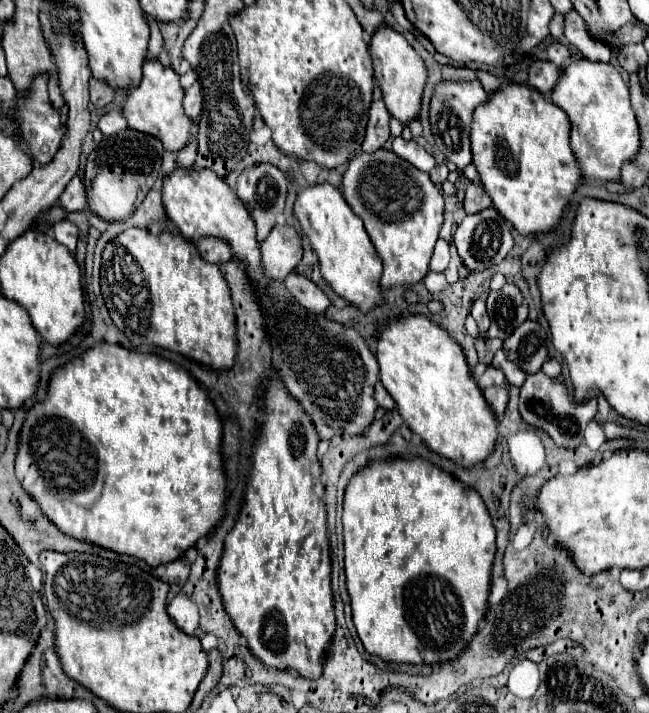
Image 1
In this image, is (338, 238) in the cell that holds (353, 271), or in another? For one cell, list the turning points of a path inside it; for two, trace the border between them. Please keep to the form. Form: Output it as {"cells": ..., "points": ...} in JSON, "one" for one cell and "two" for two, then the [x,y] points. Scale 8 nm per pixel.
{"cells":"one","points":[[349,250]]}

